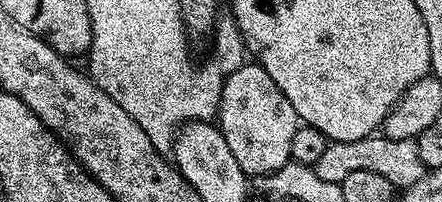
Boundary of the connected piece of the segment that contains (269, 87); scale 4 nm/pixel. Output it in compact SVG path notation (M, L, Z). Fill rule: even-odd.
M247 61L224 78L216 122L224 140L228 140L228 148L232 148L232 156L236 156L236 164L248 176L271 174L292 160L292 136L296 136L300 125L298 113L288 96L276 88L276 80L257 62Z

